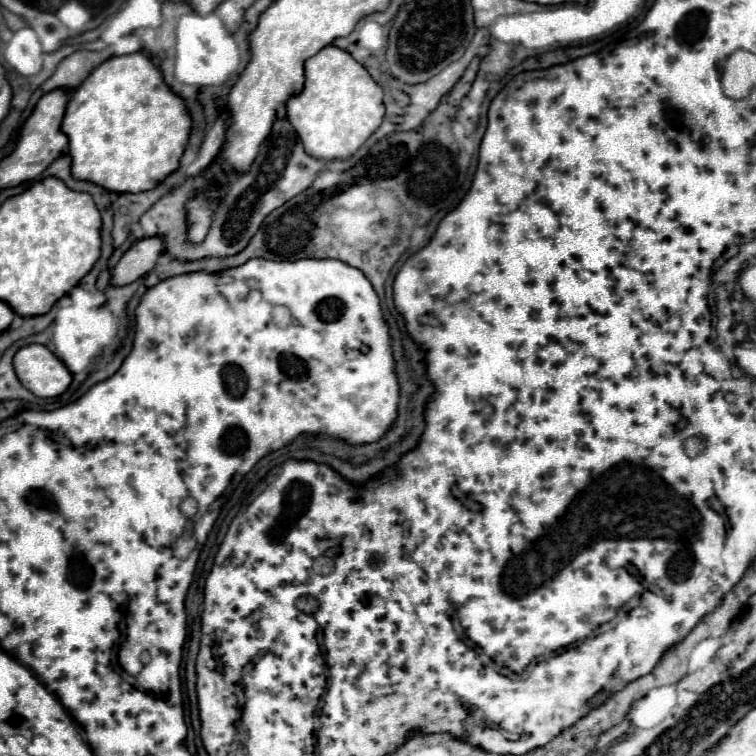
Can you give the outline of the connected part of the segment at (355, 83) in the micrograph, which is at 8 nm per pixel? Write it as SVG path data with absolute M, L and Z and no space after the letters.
M327 45L313 57L305 61L305 87L297 97L291 97L287 101L287 119L295 127L299 139L303 141L303 147L307 155L315 159L349 159L381 125L385 115L383 105L383 89L371 79L367 69L359 65L347 51Z

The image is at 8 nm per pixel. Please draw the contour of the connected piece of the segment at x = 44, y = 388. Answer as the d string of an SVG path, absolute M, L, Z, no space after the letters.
M25 345L15 355L15 373L19 381L37 397L59 397L67 391L73 375L63 367L45 345Z

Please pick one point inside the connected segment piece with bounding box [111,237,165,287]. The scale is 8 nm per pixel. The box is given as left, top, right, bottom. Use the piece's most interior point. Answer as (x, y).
(139, 260)

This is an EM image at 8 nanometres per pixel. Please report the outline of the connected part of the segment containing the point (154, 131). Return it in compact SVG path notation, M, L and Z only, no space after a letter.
M143 53L109 57L69 95L61 131L69 139L71 175L91 181L113 193L139 193L153 189L179 167L179 159L189 139L191 119L183 101L165 85L161 71Z

